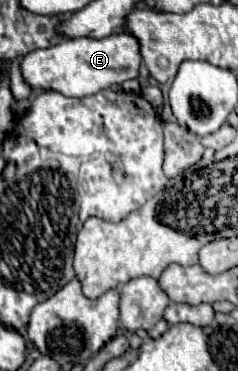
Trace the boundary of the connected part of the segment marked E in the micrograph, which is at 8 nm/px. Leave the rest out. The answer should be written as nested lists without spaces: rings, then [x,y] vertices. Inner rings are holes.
[[[127,30],[115,32],[107,38],[65,38],[63,42],[45,48],[45,50],[33,50],[21,60],[23,78],[31,84],[35,90],[57,90],[63,96],[91,96],[97,94],[103,88],[109,88],[111,84],[121,84],[129,78],[139,76],[139,40],[129,34]]]

